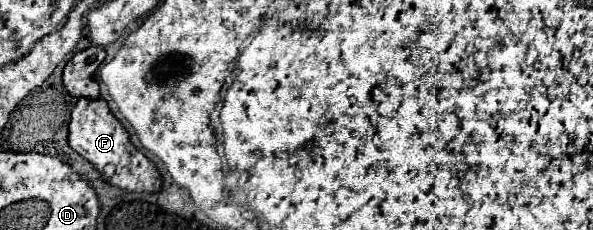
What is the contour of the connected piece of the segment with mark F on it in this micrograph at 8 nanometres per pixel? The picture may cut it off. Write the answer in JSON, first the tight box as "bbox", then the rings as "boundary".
{"bbox":[69,98,161,192],"boundary":[[[79,98],[71,112],[71,124],[69,124],[69,146],[81,154],[87,162],[91,162],[99,172],[105,164],[115,164],[115,174],[107,178],[113,186],[127,190],[127,192],[159,192],[161,188],[161,176],[155,164],[141,154],[129,138],[129,132],[123,128],[123,124],[111,114],[107,102],[103,98]]]}

